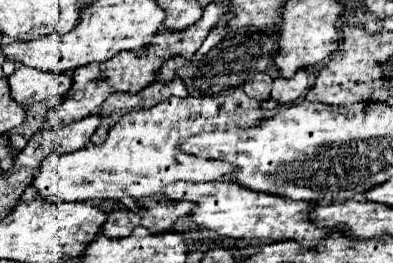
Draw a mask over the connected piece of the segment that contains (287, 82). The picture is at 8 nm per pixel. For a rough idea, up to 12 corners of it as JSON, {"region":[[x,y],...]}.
{"region":[[309,73],[277,77],[271,97],[291,103],[309,89]]}

